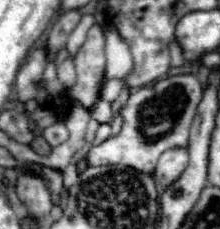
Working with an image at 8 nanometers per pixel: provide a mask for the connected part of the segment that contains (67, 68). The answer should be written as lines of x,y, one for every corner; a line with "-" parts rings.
67,56
59,66
57,66
57,78
63,84
63,88
71,88
75,84
75,62
71,56

